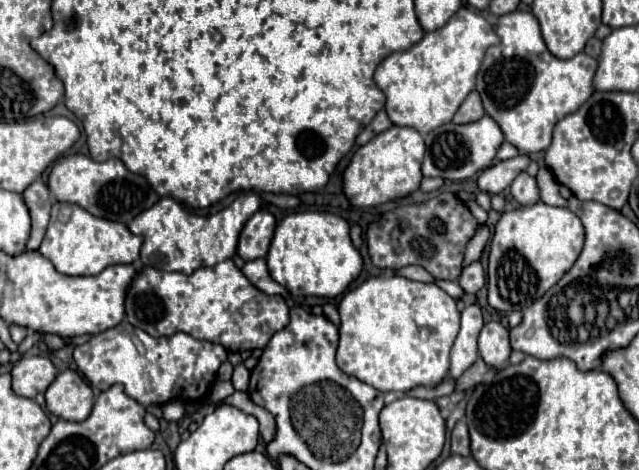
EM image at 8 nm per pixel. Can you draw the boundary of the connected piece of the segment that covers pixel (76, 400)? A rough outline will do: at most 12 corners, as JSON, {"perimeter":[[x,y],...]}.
{"perimeter":[[72,369],[46,389],[46,409],[84,421],[94,405],[90,385]]}

